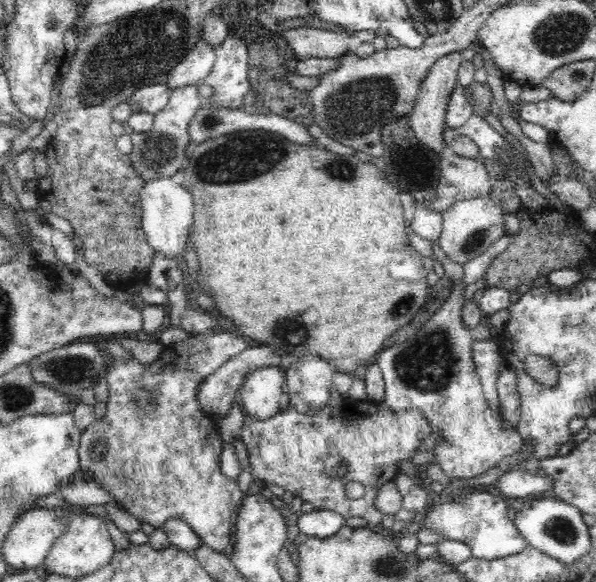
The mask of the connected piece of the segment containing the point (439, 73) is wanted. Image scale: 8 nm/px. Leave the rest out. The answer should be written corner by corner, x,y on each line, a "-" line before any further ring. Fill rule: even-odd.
456,51
440,57
438,62
432,64
425,74
423,82
420,84
415,108
412,114
408,116
416,139
422,144
429,146
429,148
432,148
432,151
439,154
440,158
442,158
442,154
444,154
444,150
446,150
446,146
443,145
442,140
446,126
446,107
449,104
450,94
453,93
454,85
458,84
458,69
462,61
464,61
462,51

